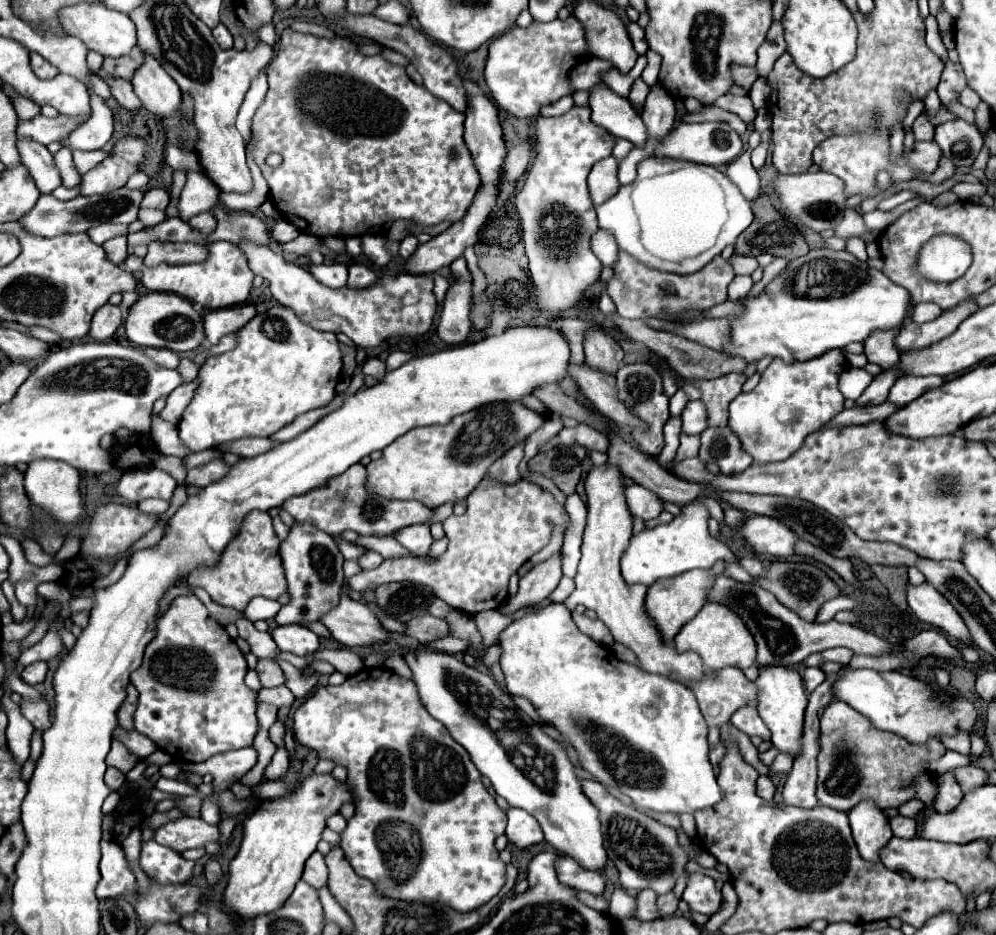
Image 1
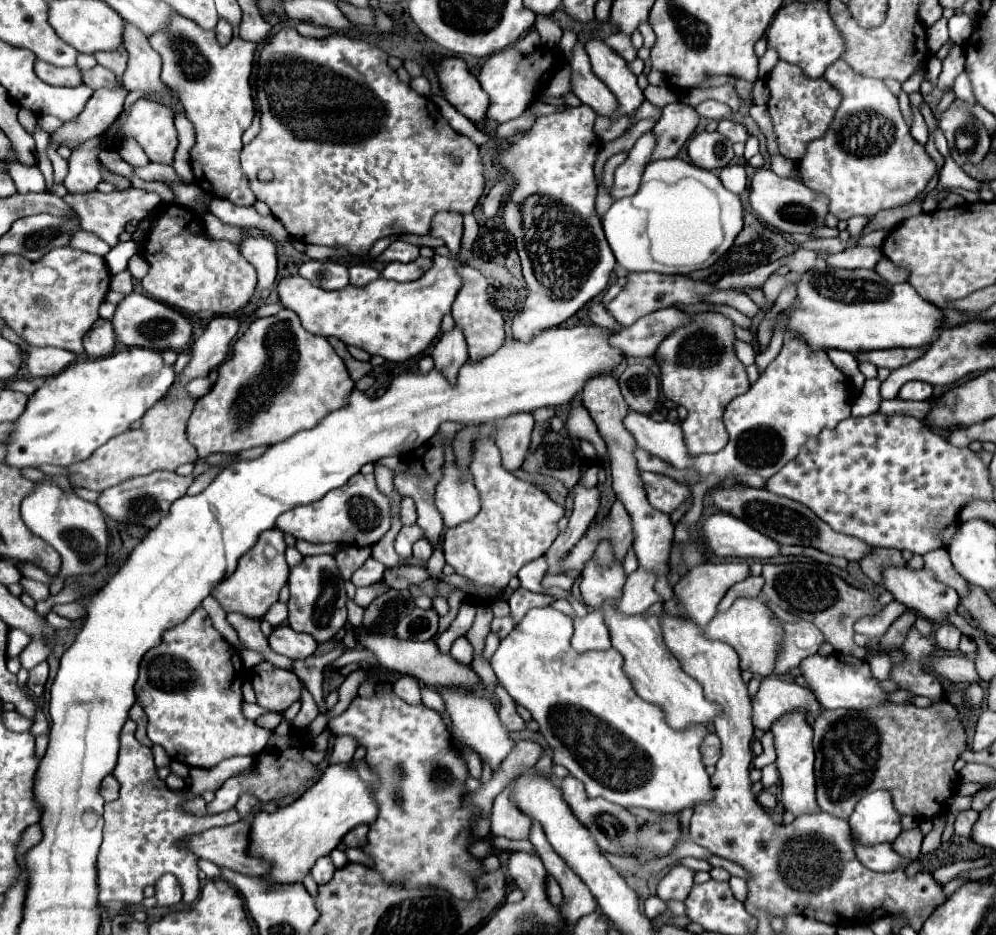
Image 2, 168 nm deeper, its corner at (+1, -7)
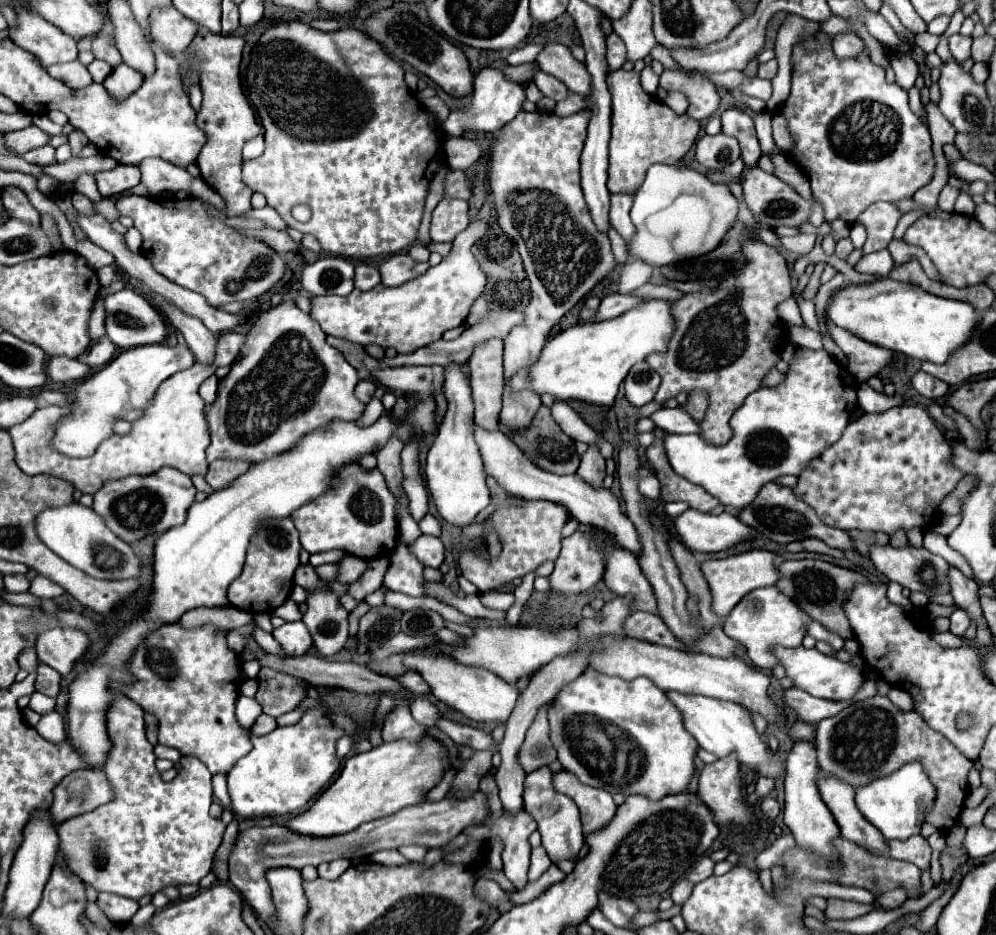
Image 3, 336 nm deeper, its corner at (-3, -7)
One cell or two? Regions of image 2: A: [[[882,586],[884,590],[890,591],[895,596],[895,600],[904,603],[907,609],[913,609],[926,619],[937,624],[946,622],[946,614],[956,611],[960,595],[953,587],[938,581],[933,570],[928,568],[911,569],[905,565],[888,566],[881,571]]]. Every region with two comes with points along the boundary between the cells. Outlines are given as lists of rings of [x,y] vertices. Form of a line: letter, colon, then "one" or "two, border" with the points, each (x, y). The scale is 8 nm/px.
A: one

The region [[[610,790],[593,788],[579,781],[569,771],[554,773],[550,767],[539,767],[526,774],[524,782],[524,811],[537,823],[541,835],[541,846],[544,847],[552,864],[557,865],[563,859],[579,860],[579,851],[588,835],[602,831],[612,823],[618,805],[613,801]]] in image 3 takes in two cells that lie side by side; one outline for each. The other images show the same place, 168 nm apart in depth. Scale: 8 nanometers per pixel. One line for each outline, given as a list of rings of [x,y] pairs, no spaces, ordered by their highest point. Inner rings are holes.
[[[548,766],[539,767],[526,774],[523,793],[524,811],[536,821],[537,831],[541,835],[541,846],[544,847],[552,864],[557,865],[563,859],[575,863],[579,860],[579,851],[586,839],[583,835],[580,811],[571,797],[557,792],[553,778],[554,772]]]
[[[561,770],[554,773],[553,785],[557,792],[571,797],[580,811],[583,835],[596,834],[612,823],[618,805],[613,801],[610,790],[593,788],[579,781],[569,771]]]

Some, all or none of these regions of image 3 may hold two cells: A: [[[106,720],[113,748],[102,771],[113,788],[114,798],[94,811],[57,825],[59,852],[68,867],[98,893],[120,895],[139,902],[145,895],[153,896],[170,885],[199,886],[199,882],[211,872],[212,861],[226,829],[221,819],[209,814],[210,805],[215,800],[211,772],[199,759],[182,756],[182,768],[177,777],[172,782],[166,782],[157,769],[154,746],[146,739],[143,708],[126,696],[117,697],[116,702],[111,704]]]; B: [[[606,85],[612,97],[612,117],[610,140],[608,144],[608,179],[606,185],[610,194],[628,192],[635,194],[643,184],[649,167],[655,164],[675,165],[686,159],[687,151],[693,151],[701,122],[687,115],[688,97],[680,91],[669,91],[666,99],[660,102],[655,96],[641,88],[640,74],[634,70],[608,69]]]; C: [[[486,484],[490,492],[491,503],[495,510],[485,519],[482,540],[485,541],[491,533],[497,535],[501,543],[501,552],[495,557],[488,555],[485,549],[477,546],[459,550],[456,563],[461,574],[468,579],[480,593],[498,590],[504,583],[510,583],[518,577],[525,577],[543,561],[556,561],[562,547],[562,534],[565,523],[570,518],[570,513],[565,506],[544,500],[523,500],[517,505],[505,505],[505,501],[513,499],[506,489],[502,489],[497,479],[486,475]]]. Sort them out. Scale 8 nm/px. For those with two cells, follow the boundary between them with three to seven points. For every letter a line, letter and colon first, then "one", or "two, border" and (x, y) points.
A: one
B: two, border (661, 102), (667, 104), (677, 113), (685, 113)
C: one

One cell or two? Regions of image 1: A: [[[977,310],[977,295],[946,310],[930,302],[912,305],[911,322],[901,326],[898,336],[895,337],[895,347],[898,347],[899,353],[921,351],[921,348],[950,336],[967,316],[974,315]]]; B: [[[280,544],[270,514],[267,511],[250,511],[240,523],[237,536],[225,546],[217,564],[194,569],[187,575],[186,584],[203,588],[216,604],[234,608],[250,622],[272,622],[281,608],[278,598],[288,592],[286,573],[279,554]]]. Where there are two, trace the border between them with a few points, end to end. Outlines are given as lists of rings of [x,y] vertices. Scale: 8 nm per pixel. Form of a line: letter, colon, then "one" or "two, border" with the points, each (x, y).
A: two, border (943, 311), (934, 319), (921, 324), (917, 324), (913, 320), (911, 321)
B: two, border (276, 601), (270, 597), (255, 596), (242, 612)

